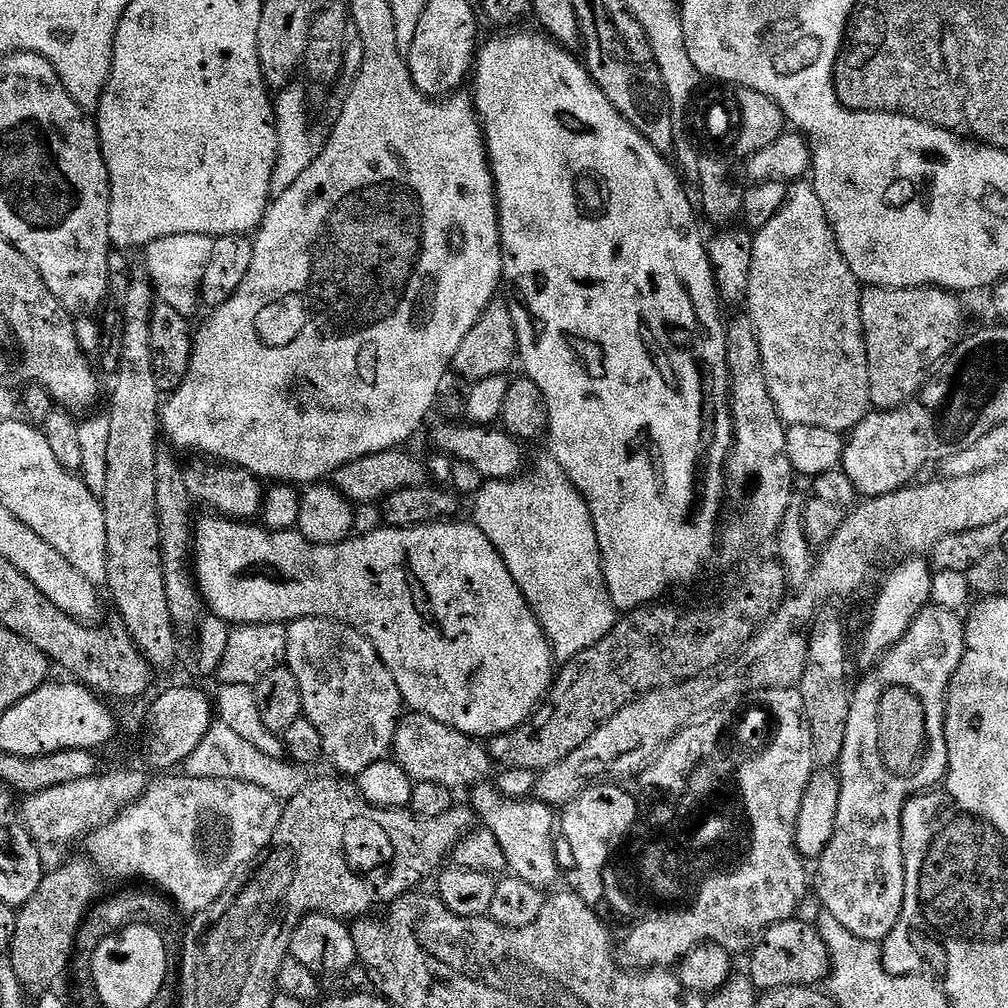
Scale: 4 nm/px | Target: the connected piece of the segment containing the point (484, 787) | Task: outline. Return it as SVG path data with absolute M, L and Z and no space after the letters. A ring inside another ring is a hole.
M479 783L471 789L470 807L472 811L499 839L508 868L513 875L522 877L524 881L530 882L538 889L548 890L548 887L554 885L560 876L560 860L556 850L556 818L553 814L555 812L553 807L549 804L541 804L536 798L512 799L505 796L495 783L490 783Z

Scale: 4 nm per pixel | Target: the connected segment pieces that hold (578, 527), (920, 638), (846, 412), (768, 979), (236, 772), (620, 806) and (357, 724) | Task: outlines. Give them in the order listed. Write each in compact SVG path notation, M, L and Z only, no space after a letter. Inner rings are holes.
M555 462L542 465L540 472L534 473L533 476L526 475L520 474L513 479L489 479L484 487L474 496L474 501L476 501L476 517L474 517L474 523L476 527L487 534L490 542L499 550L508 568L513 570L519 570L521 568L518 576L522 581L524 596L535 609L540 623L544 627L544 631L547 632L547 636L551 640L553 649L560 656L562 654L564 658L571 658L577 656L582 650L592 648L598 641L604 640L612 633L612 629L615 628L618 619L618 613L616 613L618 612L618 608L617 605L613 604L611 596L608 595L608 586L604 579L604 561L602 560L596 564L596 550L602 545L600 543L600 536L596 532L596 521L593 517L592 506L588 502L588 497L572 483L571 476Z
M936 609L922 611L910 626L908 635L884 655L877 667L879 670L891 670L890 688L897 686L908 688L929 707L942 708L947 705L948 688L966 651L966 628L963 619L955 611L948 609L946 616L950 616L950 620L948 622L944 620L942 623L936 614ZM946 634L948 640L954 640L954 644L946 646Z
M802 178L794 188L796 209L791 206L780 209L760 226L763 227L759 232L757 230L753 240L749 295L758 316L759 363L765 375L767 391L784 423L790 426L818 426L846 434L867 416L871 405L869 368L865 361L867 345L857 324L862 290L860 281L840 249L815 181Z
M800 918L780 920L772 925L767 932L759 937L760 945L752 952L752 965L746 969L747 975L753 984L760 990L771 990L782 987L802 987L804 985L815 985L818 981L829 975L833 967L830 955L829 941L824 941L814 929L808 924L803 924Z
M219 720L213 721L208 732L201 738L200 744L182 763L183 773L190 777L210 778L211 780L238 780L247 784L261 785L268 793L274 794L281 802L297 797L312 780L305 765L296 765L291 761L272 755L266 755L256 746L247 742L240 734Z
M596 782L584 789L571 804L568 812L568 844L576 859L576 895L592 908L599 909L605 903L604 868L612 859L618 834L628 828L633 819L632 800L624 796L624 789L616 782Z
M311 616L291 621L287 625L287 632L286 667L300 688L303 715L318 728L324 756L328 760L332 759L333 766L340 771L337 773L348 778L358 778L366 766L374 766L374 762L385 759L393 751L396 725L402 717L402 697L398 682L384 665L383 658L377 654L371 640L349 624Z

